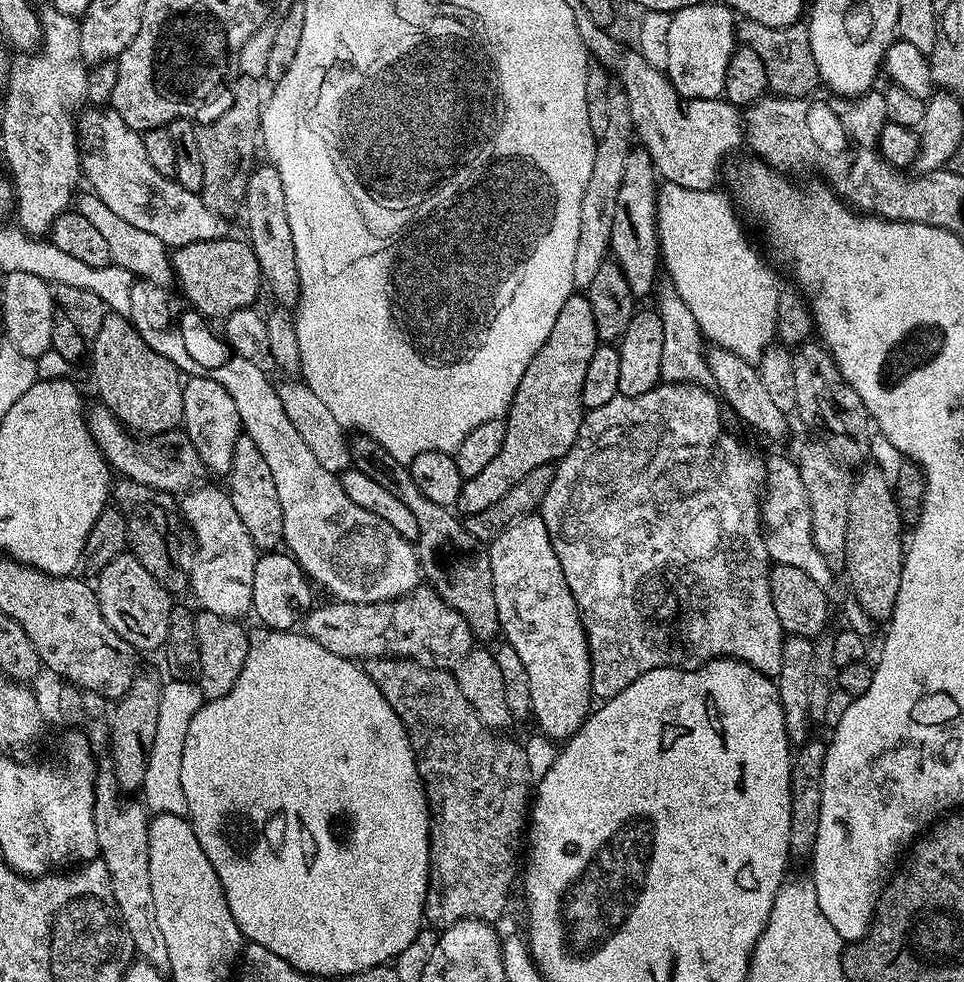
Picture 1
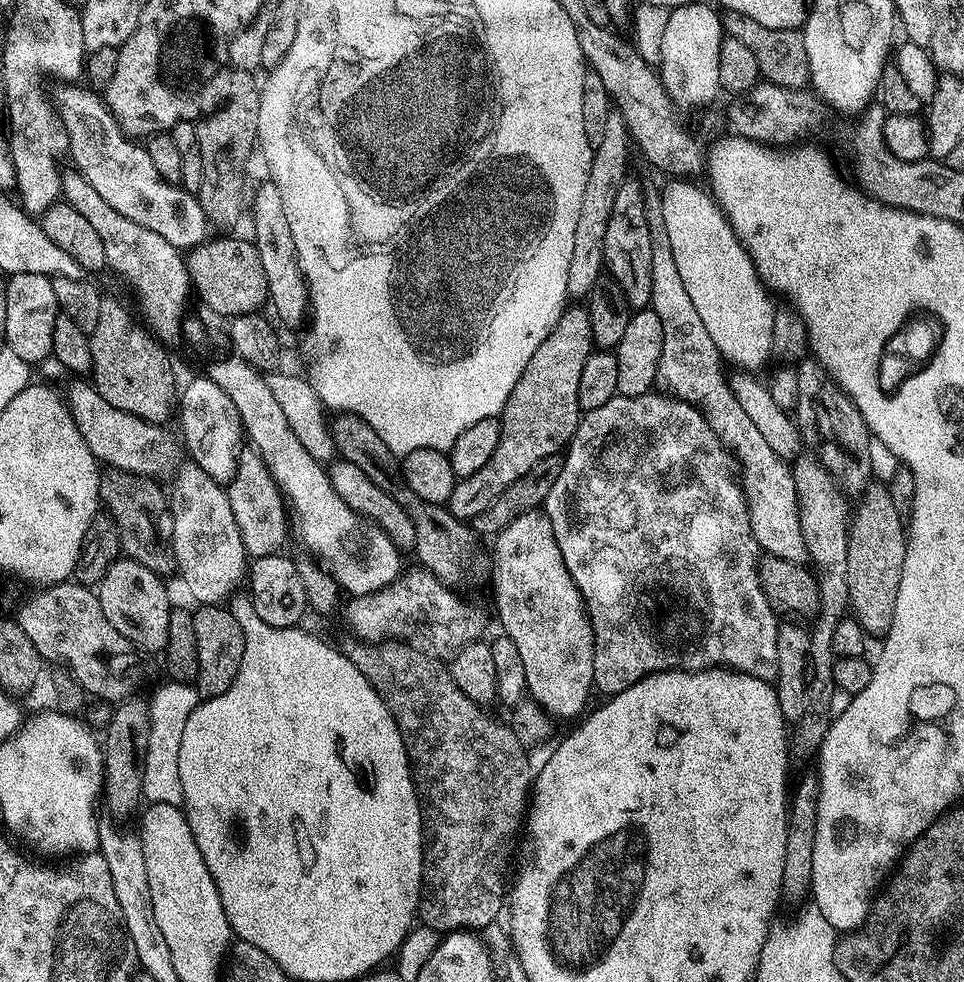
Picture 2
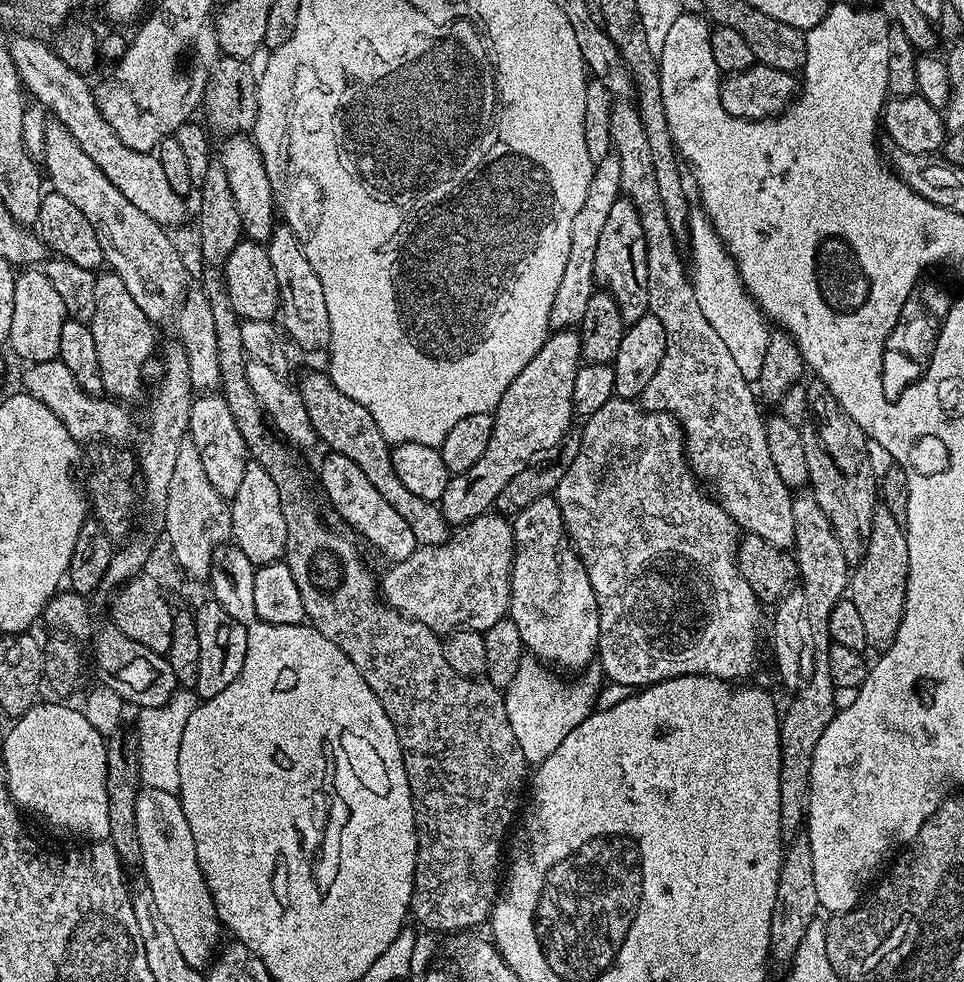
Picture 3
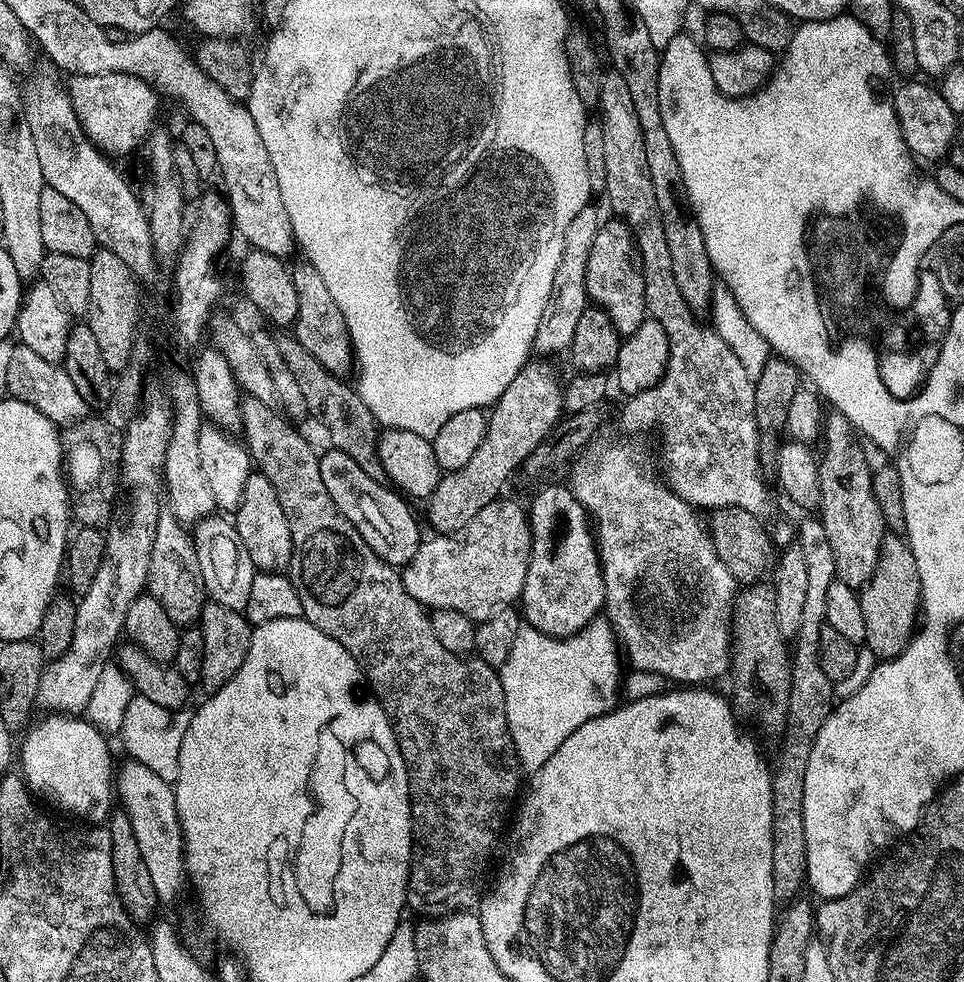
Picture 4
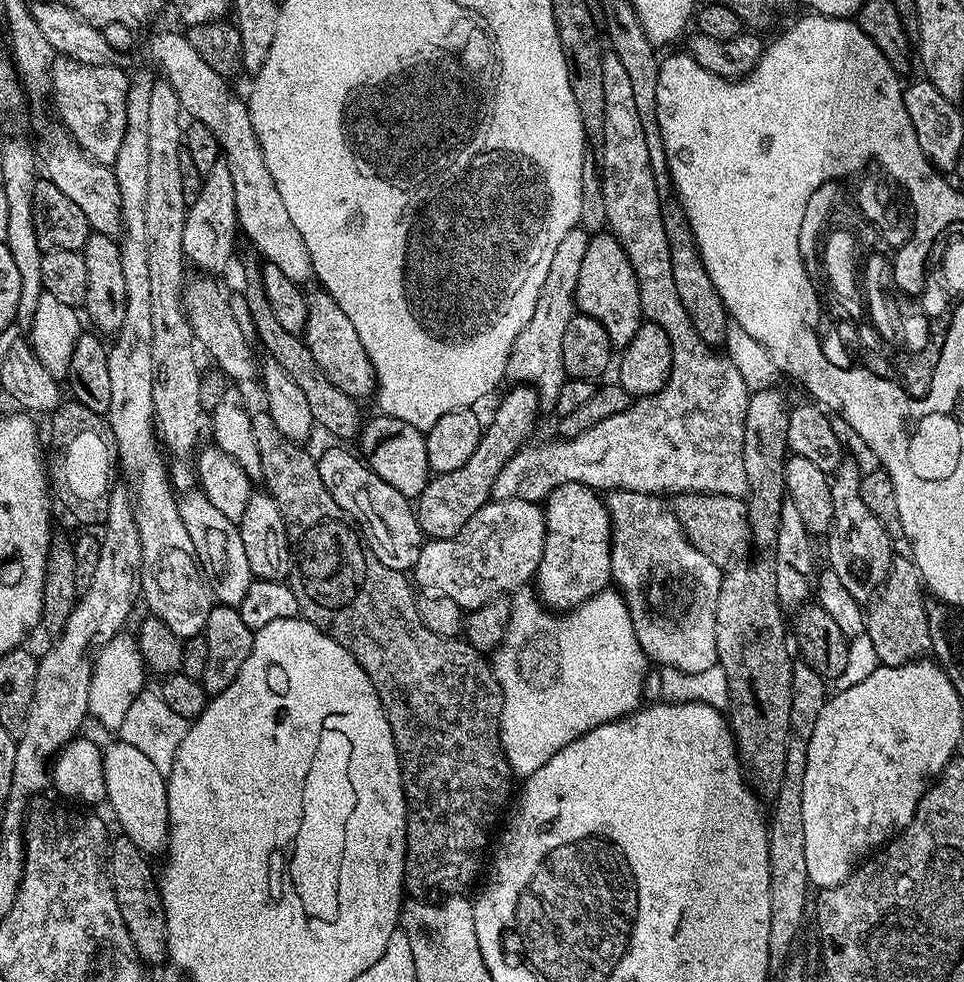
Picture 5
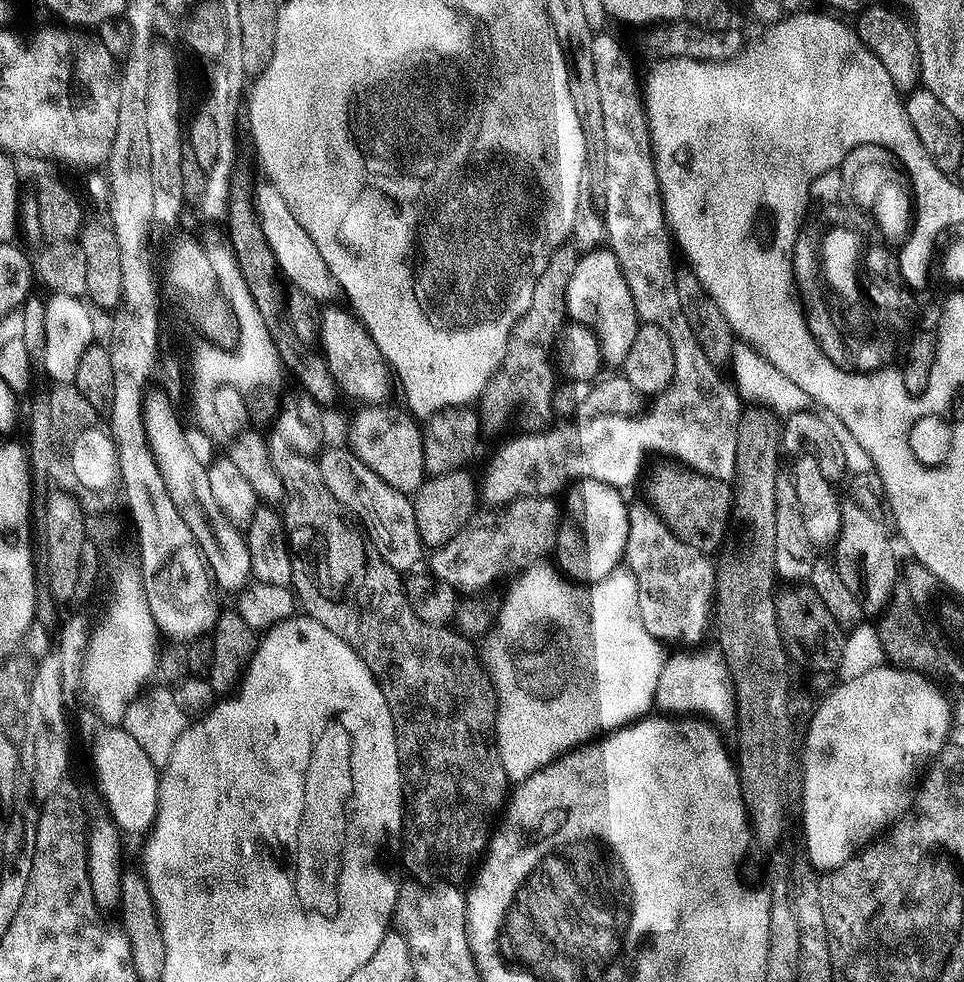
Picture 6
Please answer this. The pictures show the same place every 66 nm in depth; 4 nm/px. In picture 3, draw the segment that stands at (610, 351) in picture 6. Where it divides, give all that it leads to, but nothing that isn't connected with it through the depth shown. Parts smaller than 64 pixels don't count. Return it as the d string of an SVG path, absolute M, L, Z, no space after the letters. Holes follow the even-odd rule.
M627 198L616 200L610 214L606 214L606 223L598 237L598 250L594 253L594 279L603 291L611 294L614 302L618 302L618 310L622 312L625 325L638 322L638 318L649 315L646 290L646 234L642 234L642 222L638 219L638 210L634 210L634 202Z

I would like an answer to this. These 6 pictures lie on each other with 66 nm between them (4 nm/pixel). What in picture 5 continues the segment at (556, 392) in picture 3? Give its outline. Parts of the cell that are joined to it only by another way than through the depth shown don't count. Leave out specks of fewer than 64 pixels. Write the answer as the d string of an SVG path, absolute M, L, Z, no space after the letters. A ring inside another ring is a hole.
M512 386L508 393L500 400L500 405L496 408L496 413L492 416L492 421L487 421L483 429L478 450L470 454L466 466L458 466L458 470L450 470L433 475L429 479L426 490L415 497L414 511L416 521L421 533L429 541L444 540L454 538L462 526L483 504L489 503L493 499L492 487L494 478L498 478L498 470L511 456L525 447L529 443L532 431L536 428L536 415L540 412L542 401L535 388L531 386Z

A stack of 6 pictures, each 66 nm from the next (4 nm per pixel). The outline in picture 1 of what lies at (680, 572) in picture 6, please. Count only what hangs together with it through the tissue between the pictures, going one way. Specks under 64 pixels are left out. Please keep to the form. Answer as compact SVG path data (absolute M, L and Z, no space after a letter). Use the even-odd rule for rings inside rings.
M661 382L655 388L651 388L646 394L638 394L637 396L618 395L610 398L610 402L606 402L606 406L598 406L597 408L589 408L585 411L584 421L578 430L578 438L574 438L574 446L565 454L564 459L555 465L556 473L554 474L554 482L550 482L550 490L546 490L546 498L542 505L542 515L546 522L546 530L552 539L554 552L558 554L558 562L562 566L562 574L568 583L568 589L572 592L574 602L580 608L580 620L584 624L584 631L588 634L588 653L590 654L590 662L592 663L592 694L597 701L603 702L614 698L622 690L626 690L626 686L630 686L630 682L634 682L638 678L642 678L642 674L646 674L650 670L658 670L659 668L700 668L706 662L711 660L740 660L744 664L749 664L757 668L764 676L777 677L782 670L782 646L784 645L784 637L786 635L782 622L778 618L778 614L772 605L772 595L770 594L770 582L768 574L770 571L770 561L768 559L768 551L766 550L766 542L764 541L764 530L760 519L760 509L762 500L759 495L752 493L752 484L761 483L762 468L752 461L752 456L746 449L740 445L740 440L732 432L724 429L724 420L720 417L721 401L717 395L708 393L709 389L697 384L669 384Z

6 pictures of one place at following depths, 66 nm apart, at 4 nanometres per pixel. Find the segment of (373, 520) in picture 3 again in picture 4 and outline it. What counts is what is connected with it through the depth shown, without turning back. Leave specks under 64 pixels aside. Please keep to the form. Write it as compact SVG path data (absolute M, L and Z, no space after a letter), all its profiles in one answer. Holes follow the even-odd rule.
M329 447L327 451L319 453L320 469L322 483L330 498L334 498L334 506L338 506L343 516L356 527L358 534L362 534L370 550L384 559L385 564L405 566L410 563L419 550L422 535L415 514L408 509L409 501L387 483L374 482L374 478L370 478L370 474L366 474L354 458L342 454L342 450Z

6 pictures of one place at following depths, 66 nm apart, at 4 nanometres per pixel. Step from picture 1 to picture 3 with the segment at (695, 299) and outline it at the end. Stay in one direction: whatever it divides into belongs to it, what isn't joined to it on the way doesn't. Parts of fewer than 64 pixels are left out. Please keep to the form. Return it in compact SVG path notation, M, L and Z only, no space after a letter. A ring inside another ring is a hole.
M696 210L689 215L688 236L692 240L690 279L698 298L698 306L702 306L702 314L706 314L706 322L710 322L710 327L718 333L718 338L726 342L726 350L730 350L742 378L749 382L759 381L770 335L769 321L752 301L752 295L744 289L732 255L720 241L720 236L703 211Z

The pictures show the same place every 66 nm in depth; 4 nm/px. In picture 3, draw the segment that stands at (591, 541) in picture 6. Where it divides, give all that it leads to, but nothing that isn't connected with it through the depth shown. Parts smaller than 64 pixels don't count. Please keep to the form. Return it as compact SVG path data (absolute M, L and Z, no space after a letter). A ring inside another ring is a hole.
M555 495L538 498L538 502L530 502L530 506L515 513L512 533L516 549L508 616L518 626L525 649L535 659L557 669L587 669L600 642L598 602L580 555L572 549Z

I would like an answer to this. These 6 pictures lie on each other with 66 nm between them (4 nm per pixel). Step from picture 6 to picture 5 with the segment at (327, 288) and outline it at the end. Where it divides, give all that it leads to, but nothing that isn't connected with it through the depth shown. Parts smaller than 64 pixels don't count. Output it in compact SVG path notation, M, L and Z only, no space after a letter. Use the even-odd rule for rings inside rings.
M160 32L157 36L152 36L148 40L148 56L164 71L163 79L172 87L177 95L181 109L185 113L189 112L192 120L201 120L218 138L221 146L222 159L230 168L230 175L234 182L234 201L237 202L237 223L239 229L252 240L253 244L267 257L268 264L278 266L286 278L290 278L295 284L307 285L307 280L314 276L311 254L307 245L304 244L302 234L298 226L294 226L294 218L286 210L286 202L282 202L282 194L278 194L278 186L266 166L264 157L264 145L261 144L258 134L254 130L254 122L248 113L248 105L243 99L230 96L224 84L225 79L214 71L190 46L187 35L176 32Z

